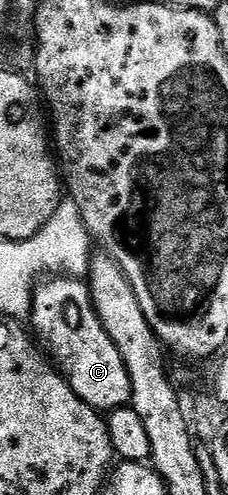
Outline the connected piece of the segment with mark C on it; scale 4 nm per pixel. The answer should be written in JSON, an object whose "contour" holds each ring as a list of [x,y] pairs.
{"contour":[[[65,276],[47,277],[34,291],[33,318],[37,337],[44,346],[46,341],[45,349],[68,379],[72,392],[76,392],[84,404],[99,412],[130,406],[132,380],[128,368],[108,332],[104,332],[104,324],[98,318],[85,281]]]}

